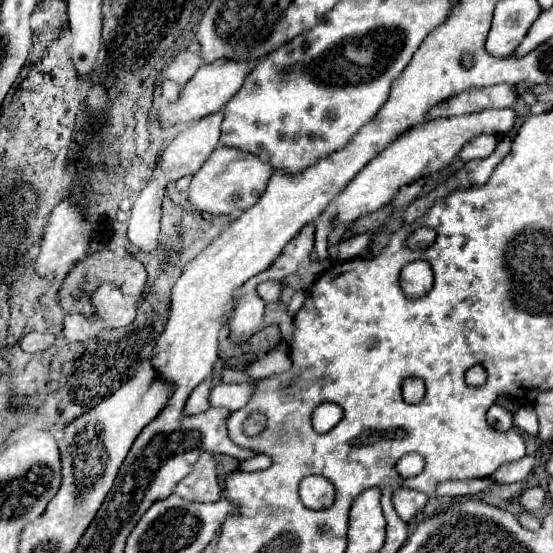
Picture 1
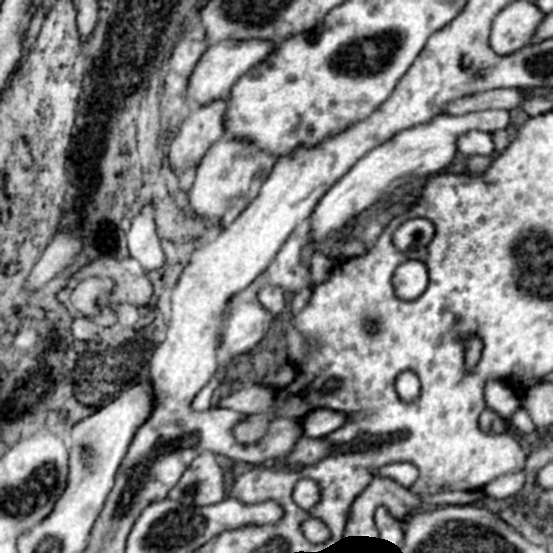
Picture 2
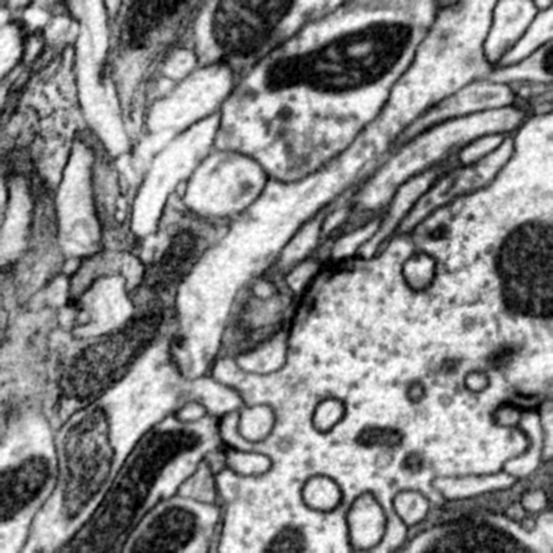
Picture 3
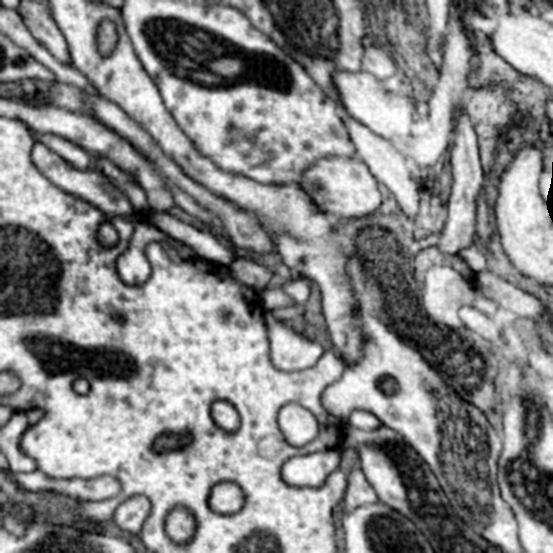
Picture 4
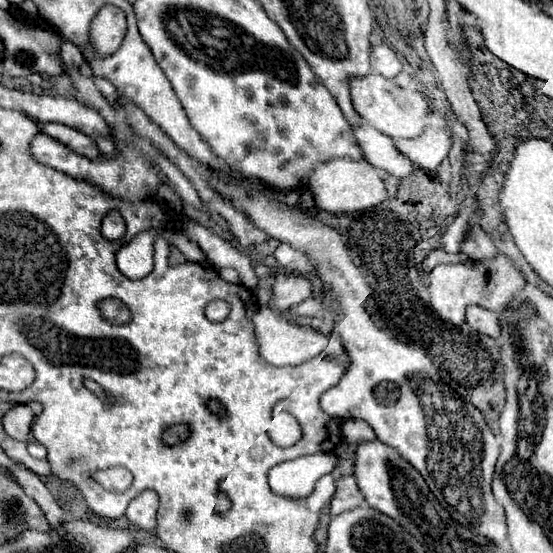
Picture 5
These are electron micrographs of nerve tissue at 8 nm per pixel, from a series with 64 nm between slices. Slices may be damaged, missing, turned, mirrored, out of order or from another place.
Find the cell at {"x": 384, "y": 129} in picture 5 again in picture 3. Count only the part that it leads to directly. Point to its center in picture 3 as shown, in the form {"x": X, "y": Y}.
{"x": 205, "y": 91}

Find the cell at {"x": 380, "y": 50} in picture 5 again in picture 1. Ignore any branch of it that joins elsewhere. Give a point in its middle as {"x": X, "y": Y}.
{"x": 182, "y": 68}

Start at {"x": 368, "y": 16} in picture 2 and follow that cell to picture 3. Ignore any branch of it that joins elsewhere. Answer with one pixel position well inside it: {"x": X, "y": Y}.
{"x": 291, "y": 116}

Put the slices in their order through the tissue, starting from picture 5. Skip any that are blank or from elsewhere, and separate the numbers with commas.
5, 4, 3, 1, 2

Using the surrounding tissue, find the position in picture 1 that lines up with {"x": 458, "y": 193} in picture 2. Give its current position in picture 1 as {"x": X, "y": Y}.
{"x": 457, "y": 199}

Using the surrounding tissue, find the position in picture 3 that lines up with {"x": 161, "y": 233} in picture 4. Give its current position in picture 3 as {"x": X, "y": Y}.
{"x": 388, "y": 229}

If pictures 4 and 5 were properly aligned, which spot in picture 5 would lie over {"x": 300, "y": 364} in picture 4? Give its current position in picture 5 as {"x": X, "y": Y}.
{"x": 296, "y": 362}

